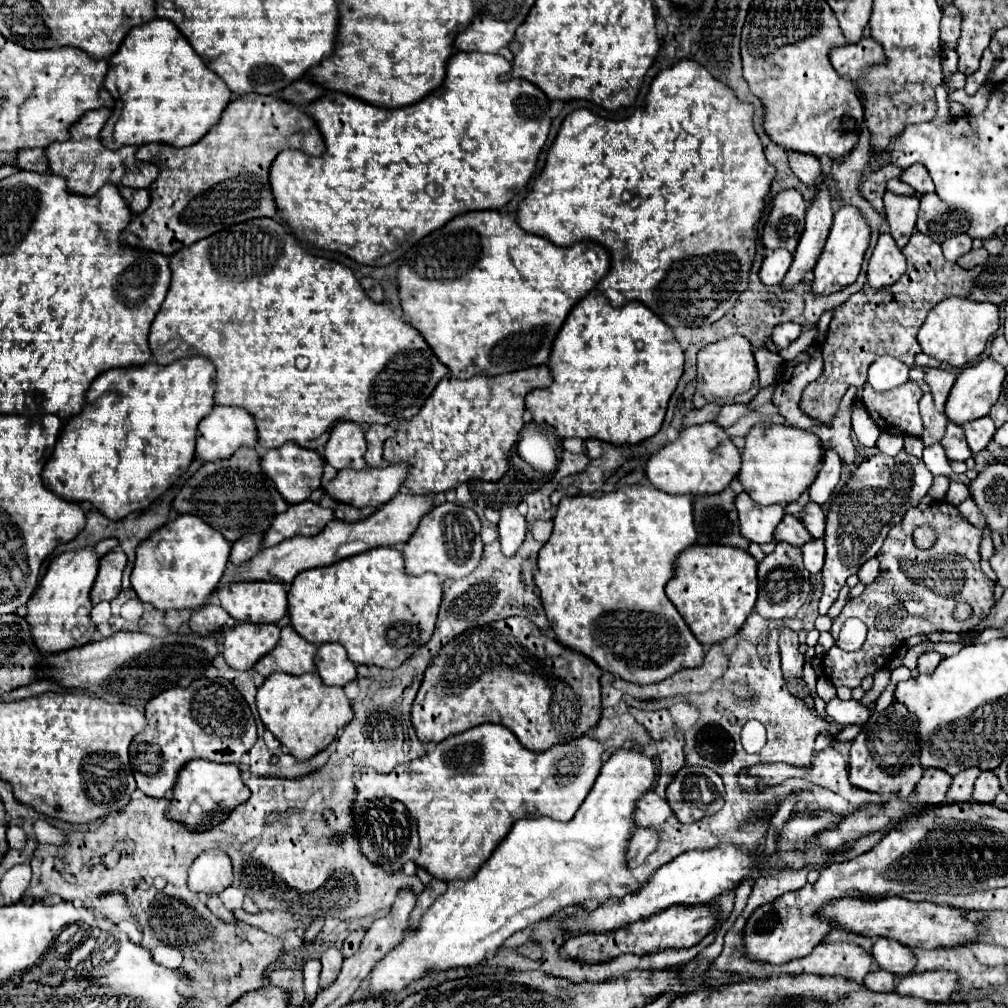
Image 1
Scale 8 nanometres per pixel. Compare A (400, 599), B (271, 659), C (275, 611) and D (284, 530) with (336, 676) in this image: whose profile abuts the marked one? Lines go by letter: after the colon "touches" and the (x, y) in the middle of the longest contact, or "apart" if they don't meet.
A: touches (344, 647)
B: touches (314, 659)
C: apart
D: apart

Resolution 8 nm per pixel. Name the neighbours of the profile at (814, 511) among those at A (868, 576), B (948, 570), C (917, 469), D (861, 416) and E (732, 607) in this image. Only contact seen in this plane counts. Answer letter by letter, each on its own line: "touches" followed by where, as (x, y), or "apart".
A: apart
B: apart
C: touches (824, 526)
D: apart
E: apart

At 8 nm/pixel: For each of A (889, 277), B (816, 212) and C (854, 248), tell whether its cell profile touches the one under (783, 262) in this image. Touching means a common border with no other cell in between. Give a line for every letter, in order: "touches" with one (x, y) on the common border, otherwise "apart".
A: apart
B: touches (788, 268)
C: apart

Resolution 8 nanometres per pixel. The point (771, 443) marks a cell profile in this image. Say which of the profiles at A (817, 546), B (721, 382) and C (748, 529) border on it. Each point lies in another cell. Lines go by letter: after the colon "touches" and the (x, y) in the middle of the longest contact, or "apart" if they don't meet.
A: apart
B: apart
C: touches (759, 503)

